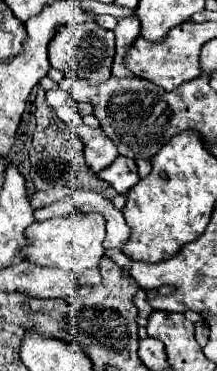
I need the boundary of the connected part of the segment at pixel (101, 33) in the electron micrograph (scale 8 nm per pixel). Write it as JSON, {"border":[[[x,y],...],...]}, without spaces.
{"border":[[[95,19],[77,27],[57,27],[57,35],[49,43],[51,67],[67,73],[75,73],[89,85],[101,85],[111,75],[111,65],[115,57],[115,33],[97,25]]]}

